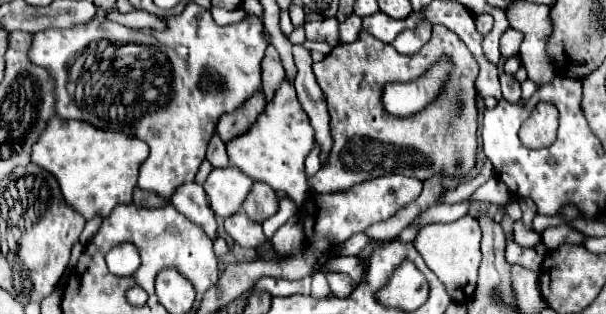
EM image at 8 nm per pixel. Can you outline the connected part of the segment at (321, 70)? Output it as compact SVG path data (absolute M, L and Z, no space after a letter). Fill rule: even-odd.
M433 25L431 39L413 55L403 55L395 51L391 45L381 43L379 39L373 39L373 35L365 35L365 31L359 33L357 41L347 45L335 45L333 51L321 61L313 63L315 77L319 87L323 89L327 97L327 107L331 115L331 129L333 129L333 151L329 155L329 163L325 163L315 177L311 177L307 183L311 191L315 193L335 193L335 191L347 191L349 187L363 183L367 179L375 179L381 175L409 175L421 181L427 181L435 175L445 177L465 177L473 171L475 159L477 159L477 61L473 55L469 55L469 49L453 31L441 25ZM447 57L453 63L453 75L449 75L449 83L445 83L445 89L441 89L441 95L429 105L421 109L421 113L409 115L409 117L395 117L385 111L383 107L383 87L387 83L407 83L419 79L437 59Z

